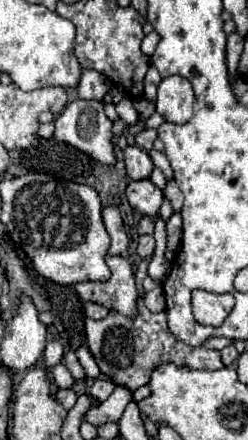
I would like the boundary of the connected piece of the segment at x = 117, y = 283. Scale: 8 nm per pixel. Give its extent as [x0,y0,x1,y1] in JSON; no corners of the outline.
[76,257,136,317]

